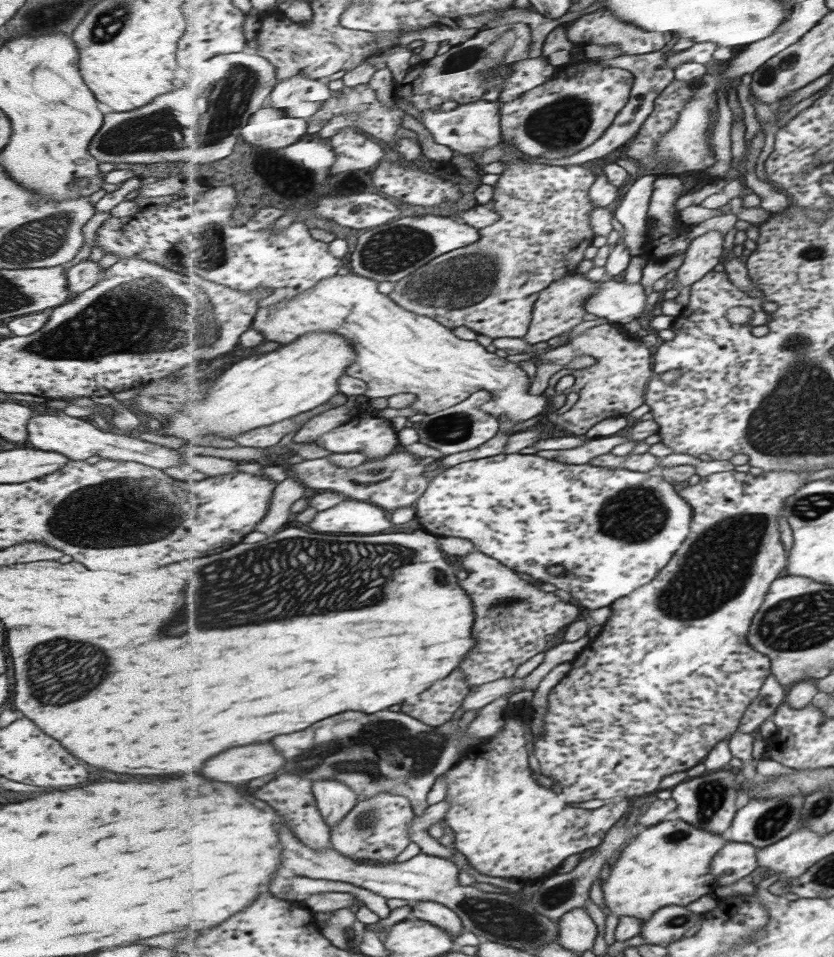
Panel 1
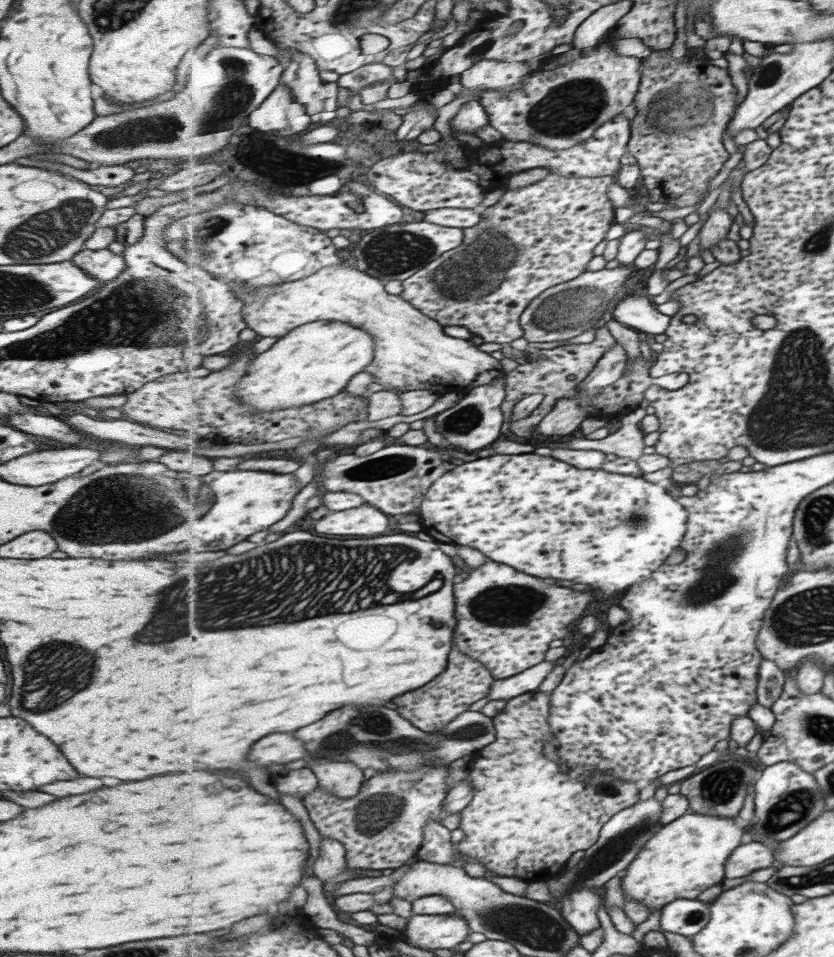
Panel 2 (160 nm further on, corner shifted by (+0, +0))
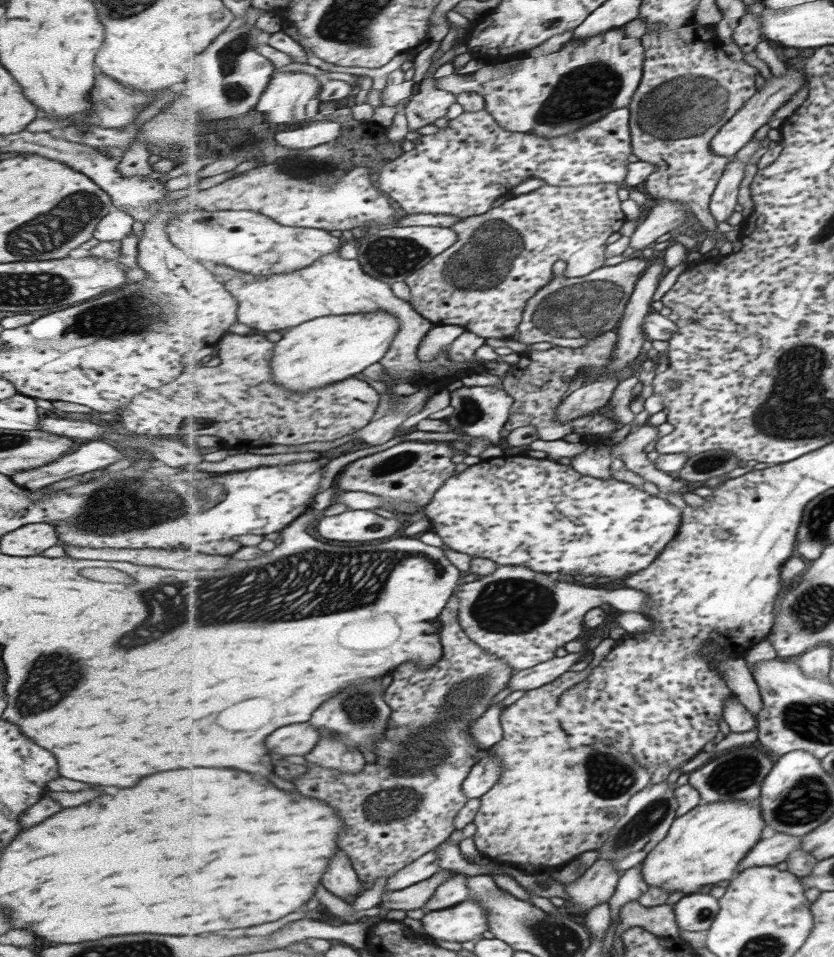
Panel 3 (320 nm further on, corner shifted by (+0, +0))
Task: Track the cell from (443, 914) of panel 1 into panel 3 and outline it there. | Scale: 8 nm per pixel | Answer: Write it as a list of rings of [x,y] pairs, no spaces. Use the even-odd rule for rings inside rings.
[[[455,874],[443,885],[438,888],[436,894],[433,895],[426,908],[425,913],[436,911],[439,909],[449,908],[470,898],[470,890],[468,885],[468,875]]]

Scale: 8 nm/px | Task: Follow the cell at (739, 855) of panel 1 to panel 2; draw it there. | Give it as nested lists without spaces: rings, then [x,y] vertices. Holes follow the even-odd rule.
[[[747,840],[727,861],[726,878],[744,878],[769,866],[778,866],[775,851],[765,843]]]

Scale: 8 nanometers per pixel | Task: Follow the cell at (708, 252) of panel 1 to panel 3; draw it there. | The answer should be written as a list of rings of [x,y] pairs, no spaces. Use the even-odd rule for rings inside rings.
[[[752,140],[727,165],[710,202],[711,214],[718,223],[726,223],[729,216],[737,210],[735,206],[739,204],[737,198],[739,198],[741,182],[745,178],[745,166],[751,164],[751,158],[759,150],[761,150],[761,141]]]

